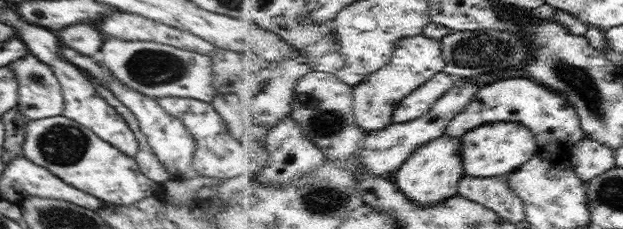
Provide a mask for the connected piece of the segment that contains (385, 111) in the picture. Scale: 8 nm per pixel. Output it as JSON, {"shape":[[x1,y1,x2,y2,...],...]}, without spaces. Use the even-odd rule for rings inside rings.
{"shape":[[425,34,405,38,398,44,393,61,388,66,372,73,368,80,355,87,355,113,358,125,369,132,384,130,394,125,395,112,401,102,434,76,444,72,447,66,441,40]]}

